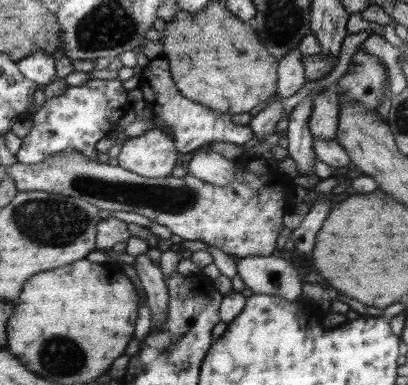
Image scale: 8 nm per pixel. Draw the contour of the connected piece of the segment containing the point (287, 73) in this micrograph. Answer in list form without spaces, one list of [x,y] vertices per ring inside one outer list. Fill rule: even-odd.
[[[298,48],[293,49],[279,59],[279,96],[285,100],[297,93],[304,86],[307,79],[303,67],[303,53]]]

